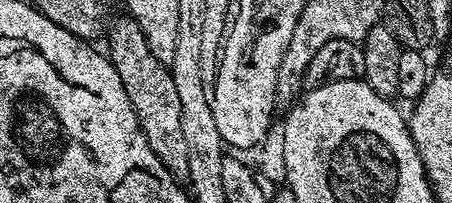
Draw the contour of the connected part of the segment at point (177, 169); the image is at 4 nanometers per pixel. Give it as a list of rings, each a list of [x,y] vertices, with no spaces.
[[[129,17],[121,18],[115,18],[108,27],[110,63],[116,73],[120,73],[124,93],[128,93],[128,101],[132,101],[140,129],[148,145],[152,145],[152,153],[160,157],[160,161],[174,174],[175,179],[189,180],[188,149],[180,122],[180,96],[176,90],[176,81],[172,81],[169,66],[152,57],[152,49],[148,49],[148,41],[144,41],[140,25],[136,25],[136,21]]]

